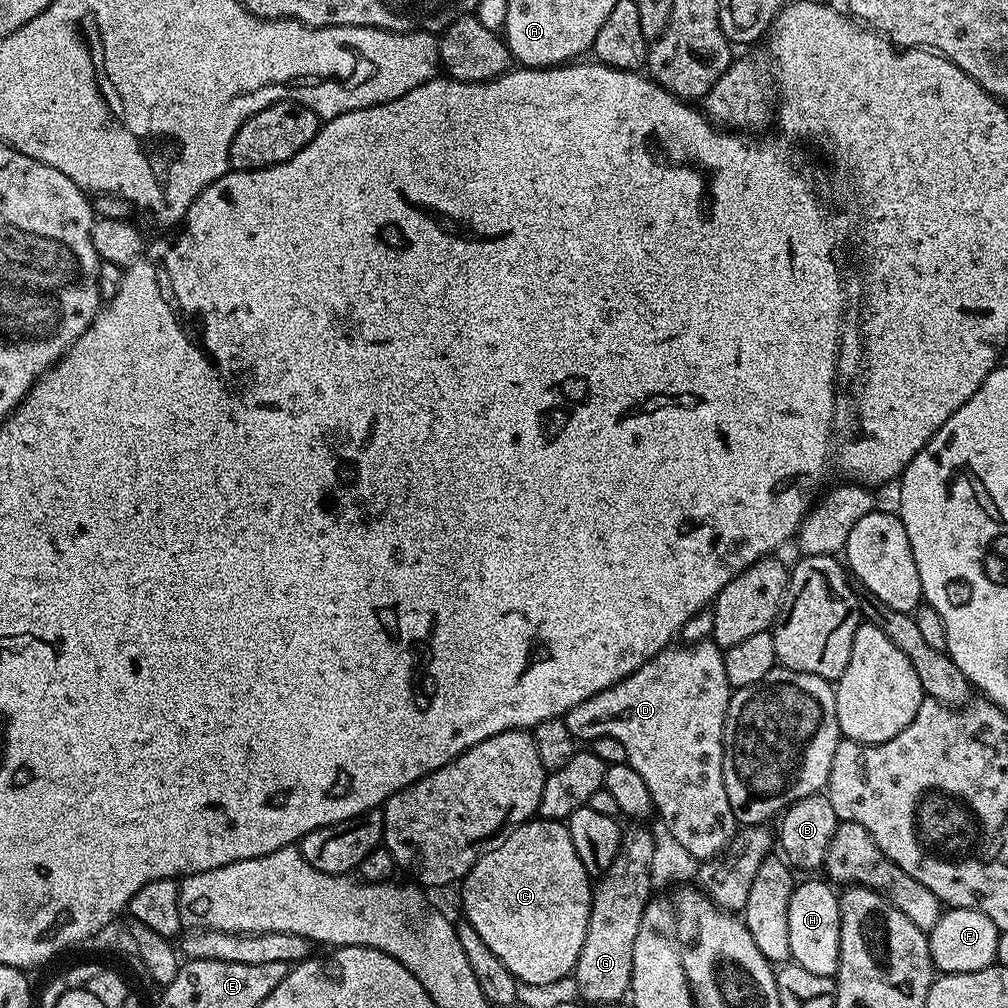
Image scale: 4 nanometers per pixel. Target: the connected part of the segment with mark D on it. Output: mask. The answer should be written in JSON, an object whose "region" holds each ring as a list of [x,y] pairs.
{"region":[[[711,638],[699,640],[697,644],[684,644],[679,646],[680,648],[676,647],[663,648],[653,660],[646,661],[641,668],[634,670],[634,674],[630,674],[625,680],[619,680],[614,686],[578,702],[578,706],[574,706],[562,719],[577,742],[584,742],[584,740],[591,742],[605,736],[606,738],[618,738],[618,742],[622,742],[622,746],[626,746],[628,764],[634,770],[638,770],[642,782],[646,782],[646,790],[650,790],[652,795],[655,815],[657,817],[660,815],[661,822],[665,824],[663,827],[666,832],[676,838],[682,846],[686,846],[686,850],[694,856],[696,861],[703,862],[719,857],[738,831],[738,821],[734,810],[730,810],[730,798],[726,798],[726,786],[724,785],[724,723],[728,713],[728,703],[734,690],[728,685],[726,678],[724,652]]]}

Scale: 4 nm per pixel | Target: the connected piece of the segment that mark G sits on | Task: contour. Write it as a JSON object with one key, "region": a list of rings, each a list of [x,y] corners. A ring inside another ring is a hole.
{"region":[[[640,824],[631,825],[632,828],[628,827],[621,833],[620,846],[618,854],[615,855],[614,862],[605,870],[603,875],[597,877],[595,884],[593,885],[592,892],[592,902],[591,902],[591,912],[590,912],[590,922],[587,923],[587,934],[586,939],[582,944],[582,952],[579,955],[579,960],[576,963],[574,969],[574,981],[576,980],[576,986],[581,994],[581,996],[588,1002],[594,1004],[606,1004],[608,1002],[616,1002],[623,995],[624,997],[629,993],[631,989],[631,978],[633,972],[633,954],[634,954],[634,941],[638,936],[638,926],[641,925],[642,914],[645,912],[645,906],[648,901],[651,900],[654,891],[654,885],[651,880],[651,866],[652,866],[652,856],[654,854],[655,848],[655,835],[651,833],[648,829],[644,828],[646,826]]]}

